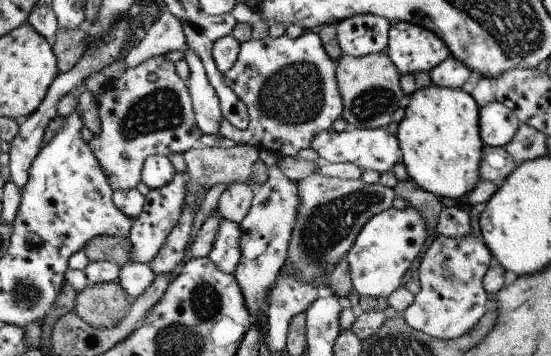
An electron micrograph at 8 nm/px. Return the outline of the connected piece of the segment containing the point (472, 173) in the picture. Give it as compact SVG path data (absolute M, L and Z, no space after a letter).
M433 83L417 89L409 95L409 104L404 108L405 115L398 123L395 134L402 153L403 165L411 180L415 181L421 189L433 193L439 199L449 200L465 199L479 183L479 161L483 155L483 147L479 133L479 109L477 101L470 93L463 89L439 87Z

